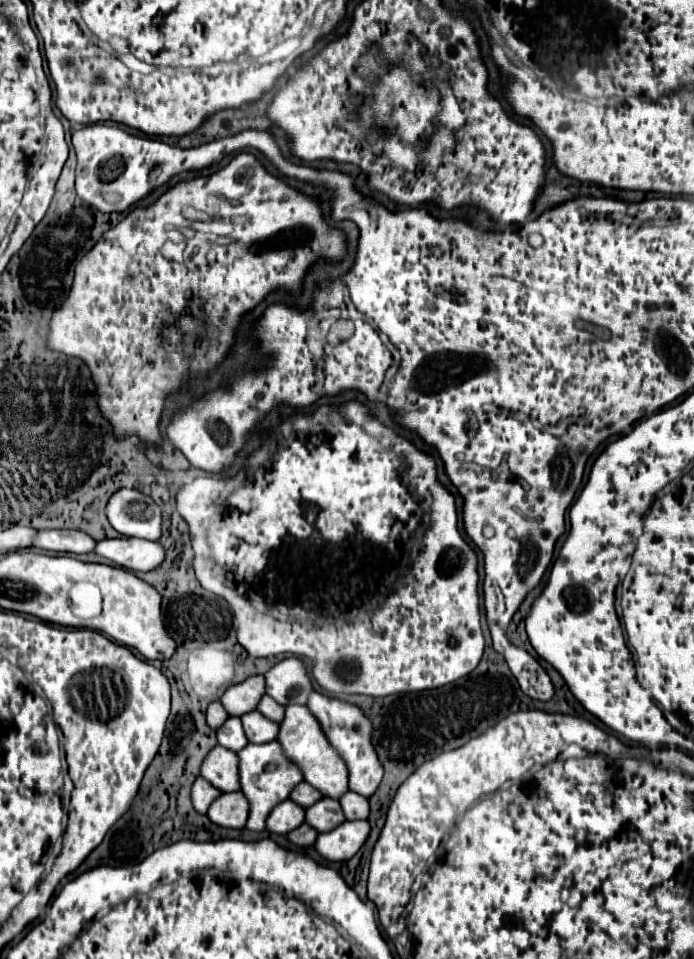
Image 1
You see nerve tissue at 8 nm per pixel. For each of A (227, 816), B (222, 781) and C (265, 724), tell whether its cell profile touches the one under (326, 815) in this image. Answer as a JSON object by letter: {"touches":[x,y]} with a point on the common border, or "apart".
{"A":"apart","B":"apart","C":"apart"}

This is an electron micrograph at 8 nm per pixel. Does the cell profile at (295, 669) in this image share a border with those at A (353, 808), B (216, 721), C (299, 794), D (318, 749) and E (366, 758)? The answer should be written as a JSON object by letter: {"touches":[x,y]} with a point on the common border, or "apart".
{"A":"apart","B":"apart","C":"apart","D":{"touches":[296,704]},"E":{"touches":[308,697]}}

